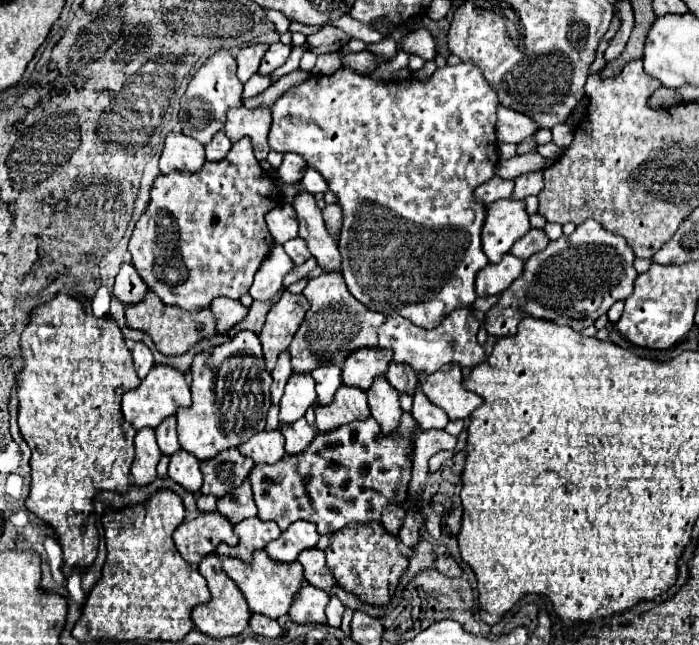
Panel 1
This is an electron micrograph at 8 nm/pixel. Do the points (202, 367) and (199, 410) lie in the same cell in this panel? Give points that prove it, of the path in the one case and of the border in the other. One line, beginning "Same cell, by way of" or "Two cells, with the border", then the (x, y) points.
Same cell, by way of (204, 387)

